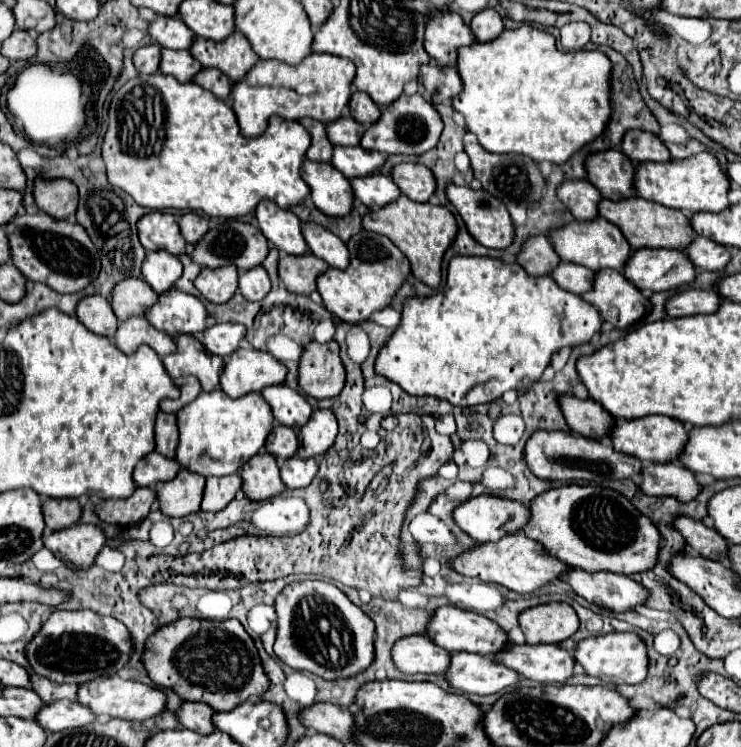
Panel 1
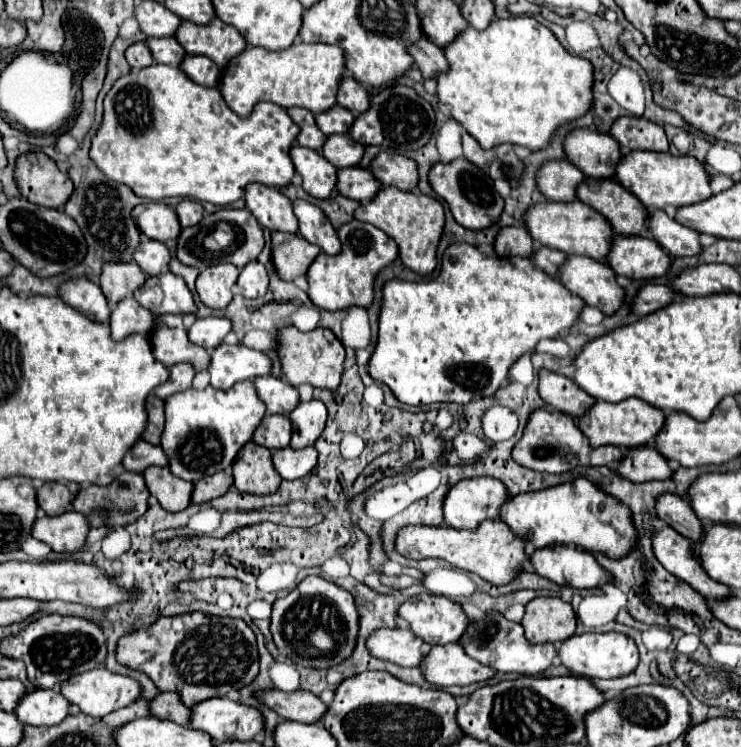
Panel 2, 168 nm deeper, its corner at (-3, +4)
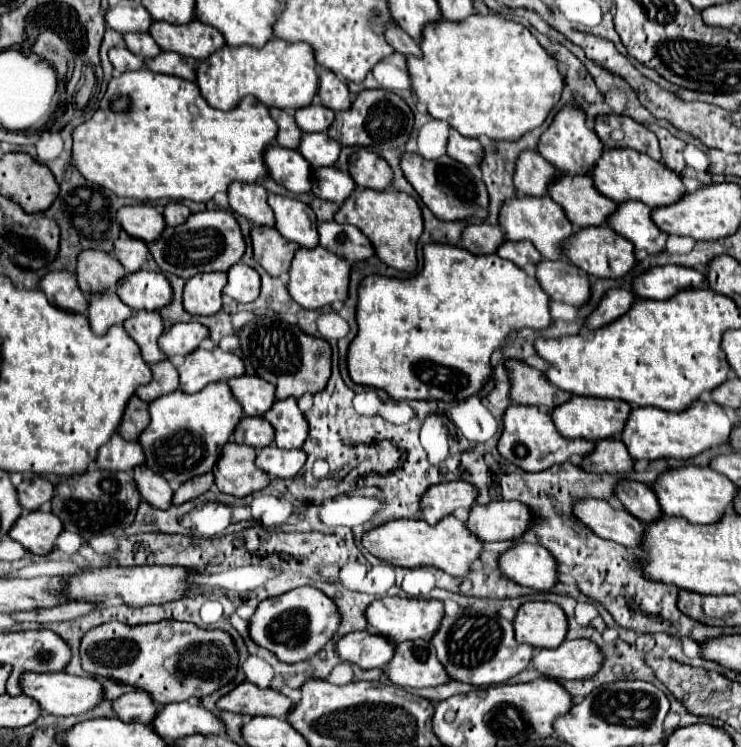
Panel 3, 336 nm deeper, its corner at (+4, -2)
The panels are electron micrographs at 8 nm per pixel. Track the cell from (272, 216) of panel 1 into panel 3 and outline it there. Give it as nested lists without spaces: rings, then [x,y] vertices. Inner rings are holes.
[[[235,181],[229,191],[229,205],[231,209],[249,219],[253,225],[257,227],[275,227],[275,215],[269,209],[267,203],[267,191],[261,185],[241,185],[239,181]]]

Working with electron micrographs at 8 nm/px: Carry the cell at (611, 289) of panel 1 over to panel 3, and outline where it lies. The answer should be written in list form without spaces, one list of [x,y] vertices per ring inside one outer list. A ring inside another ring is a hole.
[[[547,261],[537,265],[537,279],[543,291],[553,301],[563,301],[567,305],[581,307],[591,299],[589,277],[581,273],[573,263],[567,261]]]

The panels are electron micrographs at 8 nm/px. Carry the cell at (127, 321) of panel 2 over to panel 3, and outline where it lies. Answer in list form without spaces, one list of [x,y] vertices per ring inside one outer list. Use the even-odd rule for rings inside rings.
[[[107,289],[105,293],[97,293],[91,297],[89,303],[89,323],[95,335],[107,335],[109,327],[123,325],[133,311],[117,297],[113,289]]]

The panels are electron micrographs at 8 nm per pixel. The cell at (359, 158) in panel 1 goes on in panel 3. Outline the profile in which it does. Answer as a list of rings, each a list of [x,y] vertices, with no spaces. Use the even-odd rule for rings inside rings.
[[[303,133],[299,153],[311,163],[313,169],[333,167],[339,159],[341,145],[329,139],[327,133]]]

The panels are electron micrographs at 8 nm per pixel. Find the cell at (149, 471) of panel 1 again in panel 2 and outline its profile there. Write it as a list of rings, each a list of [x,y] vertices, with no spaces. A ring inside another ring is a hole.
[[[140,439],[140,441],[134,443],[134,447],[124,455],[122,465],[124,465],[124,469],[128,469],[128,471],[142,473],[142,471],[144,471],[146,467],[150,467],[150,465],[166,467],[166,465],[168,465],[168,459],[166,459],[162,447],[152,445],[152,443],[148,443],[148,441]]]

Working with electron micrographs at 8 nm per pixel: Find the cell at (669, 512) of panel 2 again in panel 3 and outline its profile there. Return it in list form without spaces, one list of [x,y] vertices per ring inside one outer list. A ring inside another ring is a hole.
[[[621,481],[617,485],[615,497],[625,505],[625,509],[631,515],[635,515],[645,525],[653,523],[653,521],[659,521],[663,517],[663,511],[661,511],[659,499],[655,497],[655,491],[645,483]]]

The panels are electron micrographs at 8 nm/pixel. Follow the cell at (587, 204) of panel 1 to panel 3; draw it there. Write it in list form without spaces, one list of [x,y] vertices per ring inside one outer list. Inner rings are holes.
[[[521,153],[517,161],[517,173],[513,175],[513,183],[521,195],[531,197],[547,197],[549,181],[555,179],[557,169],[543,159],[539,153]]]

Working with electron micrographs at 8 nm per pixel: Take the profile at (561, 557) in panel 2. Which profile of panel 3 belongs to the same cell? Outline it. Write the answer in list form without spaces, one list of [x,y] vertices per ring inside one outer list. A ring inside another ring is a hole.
[[[517,543],[499,559],[507,579],[537,591],[551,591],[559,583],[559,569],[555,557],[541,545]]]

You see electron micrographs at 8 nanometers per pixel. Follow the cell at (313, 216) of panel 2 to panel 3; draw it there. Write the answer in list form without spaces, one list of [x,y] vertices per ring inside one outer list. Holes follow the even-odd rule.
[[[271,193],[269,205],[271,205],[275,219],[277,219],[275,229],[287,241],[295,241],[295,243],[299,243],[301,247],[307,247],[307,249],[313,249],[313,247],[319,245],[317,225],[311,221],[311,217],[307,213],[309,207],[305,203]]]

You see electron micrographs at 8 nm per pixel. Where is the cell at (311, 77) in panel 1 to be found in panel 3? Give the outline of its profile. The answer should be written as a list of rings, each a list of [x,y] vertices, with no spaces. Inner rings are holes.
[[[271,39],[261,49],[225,45],[213,57],[199,61],[195,83],[213,109],[231,111],[243,97],[253,95],[267,107],[297,111],[311,105],[319,91],[315,49],[305,43],[287,43],[281,39]]]

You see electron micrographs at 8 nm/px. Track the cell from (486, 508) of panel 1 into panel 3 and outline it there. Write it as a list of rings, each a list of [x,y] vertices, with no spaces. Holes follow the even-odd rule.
[[[445,481],[433,485],[421,499],[421,513],[429,525],[437,525],[443,517],[453,515],[457,509],[471,511],[477,501],[477,489],[467,481]]]

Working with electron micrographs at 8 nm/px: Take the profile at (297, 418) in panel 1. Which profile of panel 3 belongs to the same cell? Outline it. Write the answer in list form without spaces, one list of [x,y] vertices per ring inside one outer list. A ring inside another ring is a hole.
[[[251,375],[237,377],[229,381],[229,387],[233,389],[233,395],[241,403],[247,417],[261,417],[277,401],[275,387],[261,377],[251,377]]]

